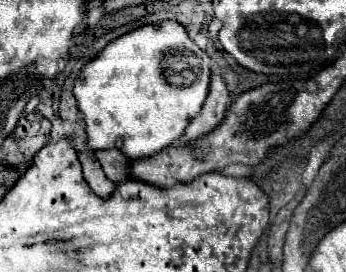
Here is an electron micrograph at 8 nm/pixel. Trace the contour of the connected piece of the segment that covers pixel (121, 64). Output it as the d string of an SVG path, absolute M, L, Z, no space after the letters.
M162 21L158 25L138 27L114 39L104 51L90 61L74 85L74 95L84 113L88 145L98 149L120 149L128 159L150 157L176 141L188 123L200 113L210 91L210 55L202 51L178 21Z

